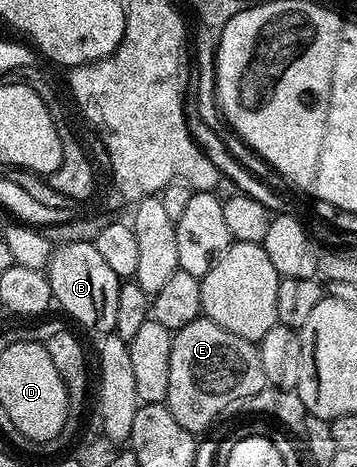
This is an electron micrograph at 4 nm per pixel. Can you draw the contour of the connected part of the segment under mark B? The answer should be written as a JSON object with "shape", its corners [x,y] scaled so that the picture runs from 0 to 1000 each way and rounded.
{"shape":[[[261,518],[162,527],[137,552],[132,587],[157,655],[171,655],[210,690],[230,692],[249,709],[322,711],[322,662],[333,662],[342,600],[311,585]]]}

